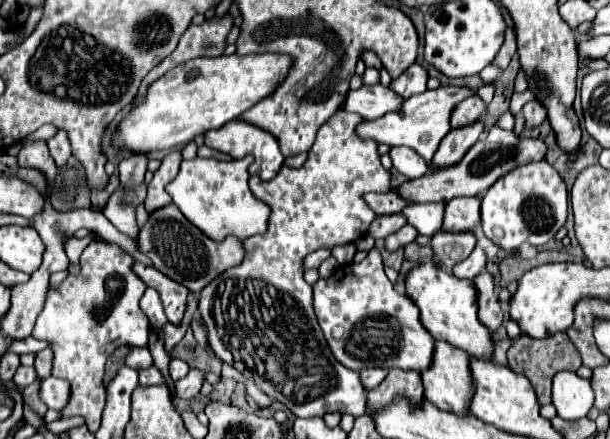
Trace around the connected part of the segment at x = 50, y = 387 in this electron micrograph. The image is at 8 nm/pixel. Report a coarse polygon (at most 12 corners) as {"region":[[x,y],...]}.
{"region":[[41,379],[41,399],[63,409],[71,399],[65,379]]}

